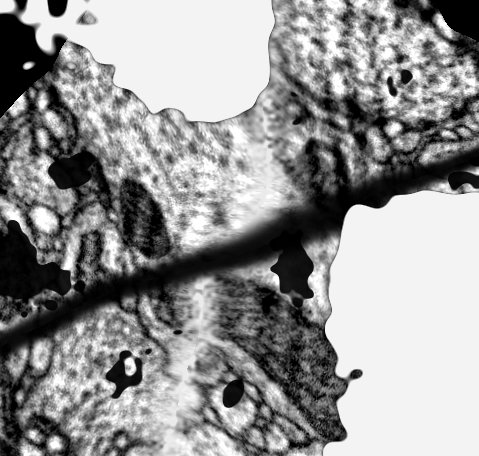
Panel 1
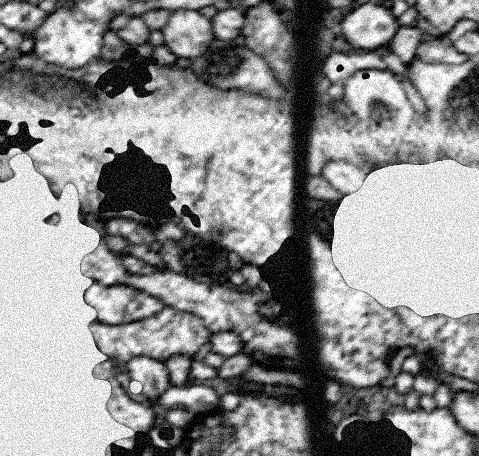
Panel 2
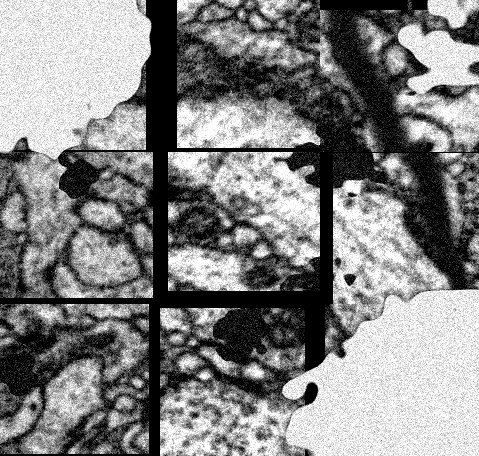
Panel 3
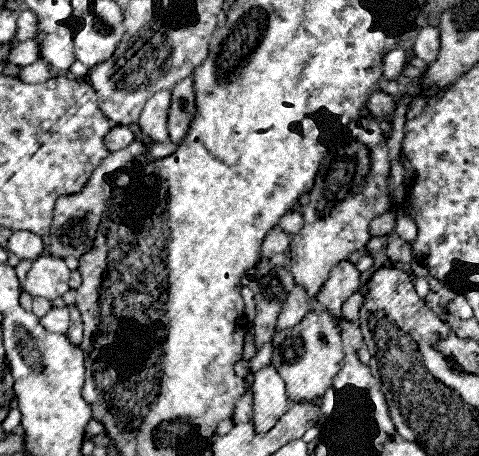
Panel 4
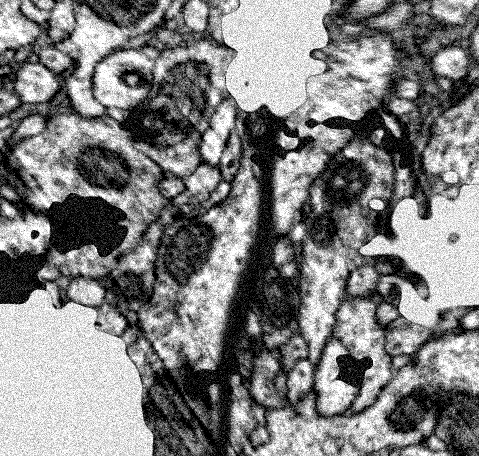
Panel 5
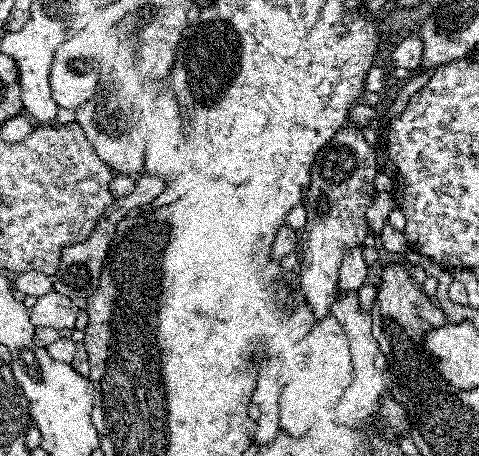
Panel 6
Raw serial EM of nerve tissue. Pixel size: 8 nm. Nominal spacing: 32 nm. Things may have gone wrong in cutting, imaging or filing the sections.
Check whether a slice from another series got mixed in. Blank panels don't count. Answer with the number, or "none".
none

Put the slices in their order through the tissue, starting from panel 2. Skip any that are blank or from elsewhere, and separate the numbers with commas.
2, 5, 3, 6, 1, 4

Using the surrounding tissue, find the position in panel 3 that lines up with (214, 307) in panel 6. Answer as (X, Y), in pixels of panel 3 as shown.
(234, 157)

